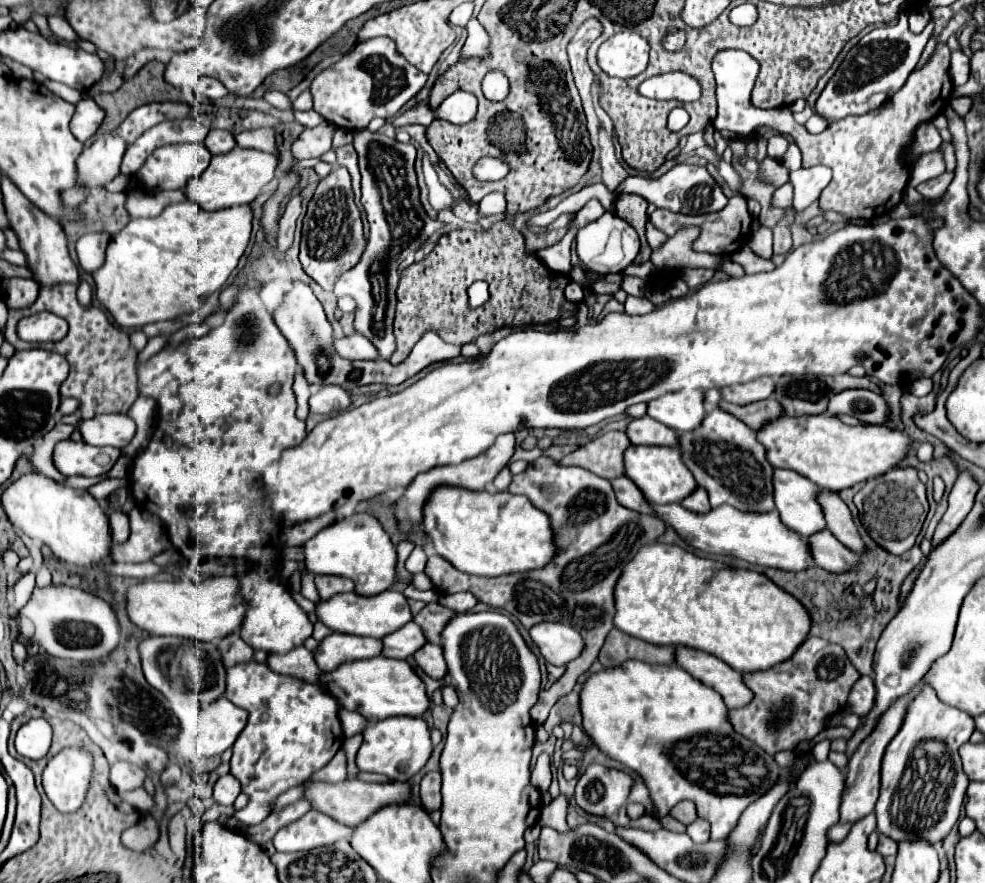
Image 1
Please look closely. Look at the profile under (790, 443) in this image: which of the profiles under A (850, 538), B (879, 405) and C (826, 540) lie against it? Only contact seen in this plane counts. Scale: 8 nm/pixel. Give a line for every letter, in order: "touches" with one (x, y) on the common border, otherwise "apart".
A: touches (830, 490)
B: touches (872, 424)
C: apart

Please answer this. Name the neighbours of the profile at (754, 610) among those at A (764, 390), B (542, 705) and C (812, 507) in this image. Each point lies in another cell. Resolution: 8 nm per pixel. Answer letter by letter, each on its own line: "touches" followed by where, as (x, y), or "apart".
A: apart
B: touches (619, 578)
C: apart

